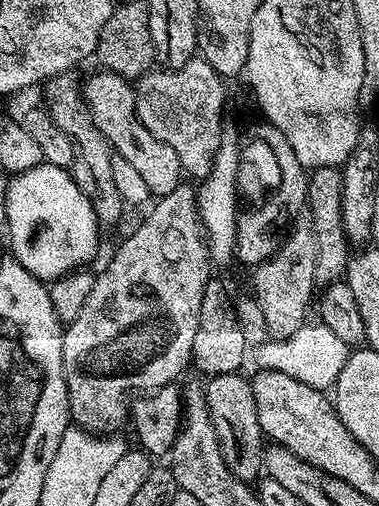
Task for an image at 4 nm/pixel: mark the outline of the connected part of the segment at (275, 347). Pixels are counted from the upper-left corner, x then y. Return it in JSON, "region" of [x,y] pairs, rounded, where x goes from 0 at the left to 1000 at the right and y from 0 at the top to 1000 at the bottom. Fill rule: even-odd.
{"region":[[[807,638],[752,674],[720,670],[697,688],[654,684],[641,729],[649,739],[665,741],[691,729],[723,727],[789,749],[789,757],[810,757],[823,769],[868,773],[887,763],[894,733],[905,733],[923,696],[923,684],[910,682],[905,670],[884,670],[858,642]]]}

